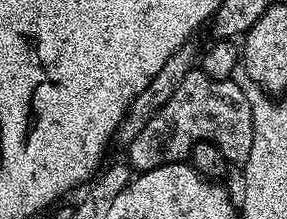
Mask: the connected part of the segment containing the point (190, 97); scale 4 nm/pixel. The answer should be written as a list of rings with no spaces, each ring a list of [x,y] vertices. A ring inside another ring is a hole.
[[[201,70],[185,74],[185,78],[181,78],[181,86],[173,90],[173,98],[169,98],[169,102],[165,102],[165,106],[161,106],[161,110],[157,110],[157,114],[149,118],[149,122],[141,129],[141,134],[137,134],[137,138],[126,145],[125,160],[136,173],[148,172],[157,166],[186,161],[197,142],[213,142],[213,146],[217,146],[217,150],[225,154],[227,163],[231,166],[242,166],[249,158],[249,150],[253,147],[253,110],[249,110],[249,102],[234,79],[209,78],[209,74]]]

